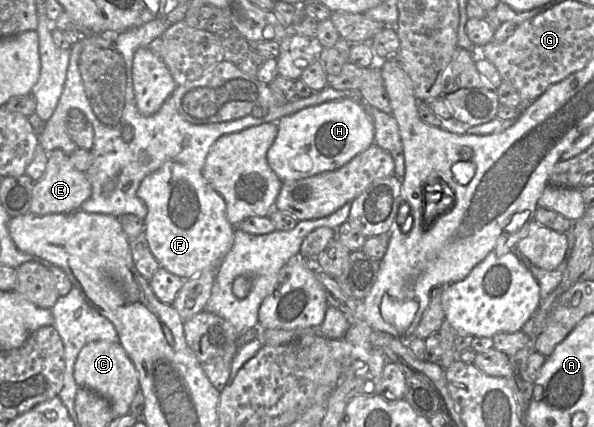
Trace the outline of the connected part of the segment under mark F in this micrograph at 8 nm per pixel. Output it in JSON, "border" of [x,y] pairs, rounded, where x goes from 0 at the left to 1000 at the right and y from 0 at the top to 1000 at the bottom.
{"border":[[[293,377],[278,379],[266,398],[246,412],[236,429],[231,459],[247,485],[242,541],[251,581],[269,623],[308,656],[337,637],[367,625],[392,574],[396,529],[380,508],[380,478],[345,422],[338,400],[320,396]]]}

